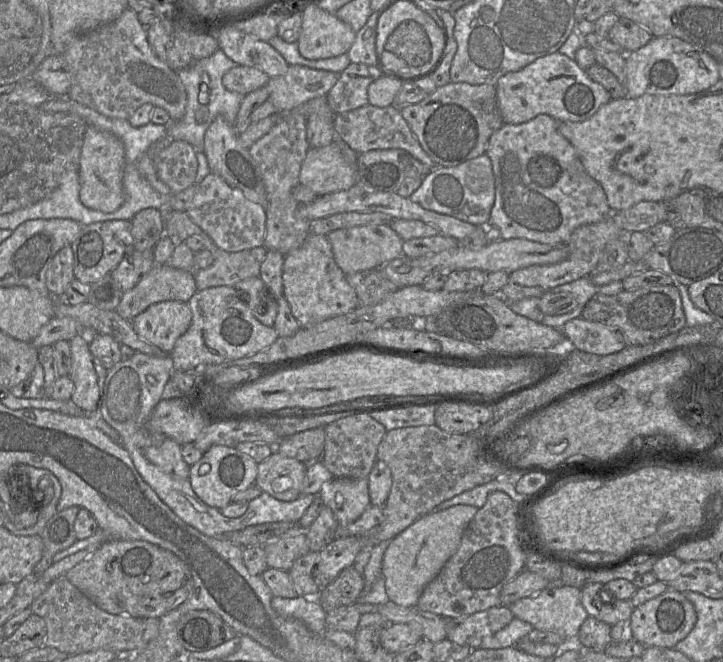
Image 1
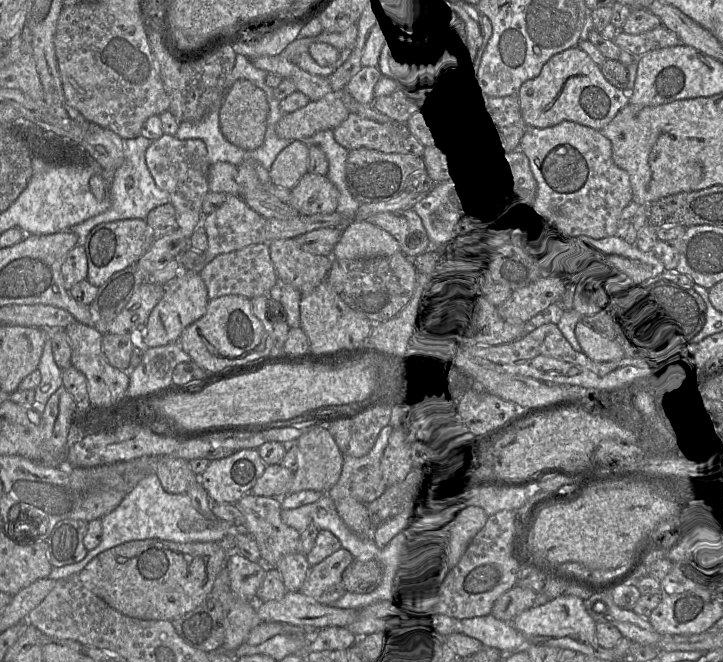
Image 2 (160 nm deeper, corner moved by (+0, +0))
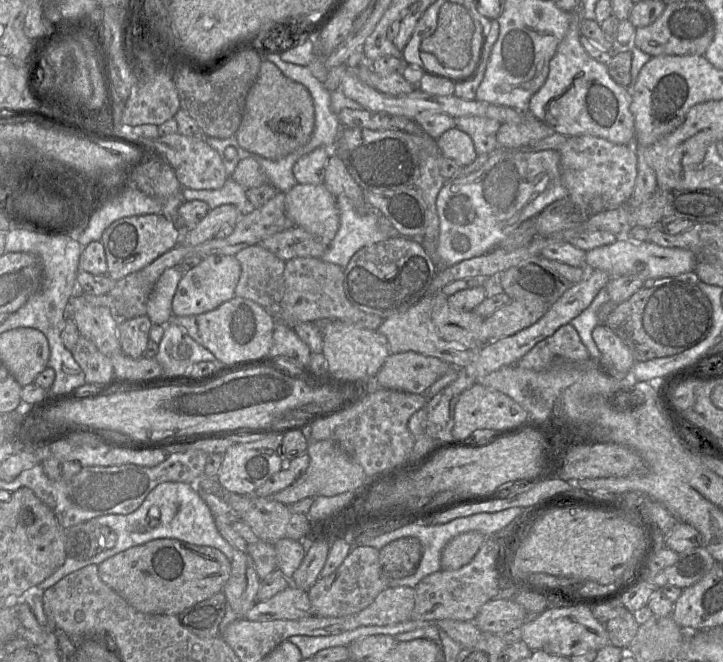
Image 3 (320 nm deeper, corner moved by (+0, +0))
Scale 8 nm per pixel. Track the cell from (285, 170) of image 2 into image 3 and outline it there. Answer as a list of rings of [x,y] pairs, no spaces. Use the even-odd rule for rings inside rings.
[[[319,147],[300,157],[293,166],[297,184],[324,184],[328,160],[333,154],[335,154],[335,147]]]

